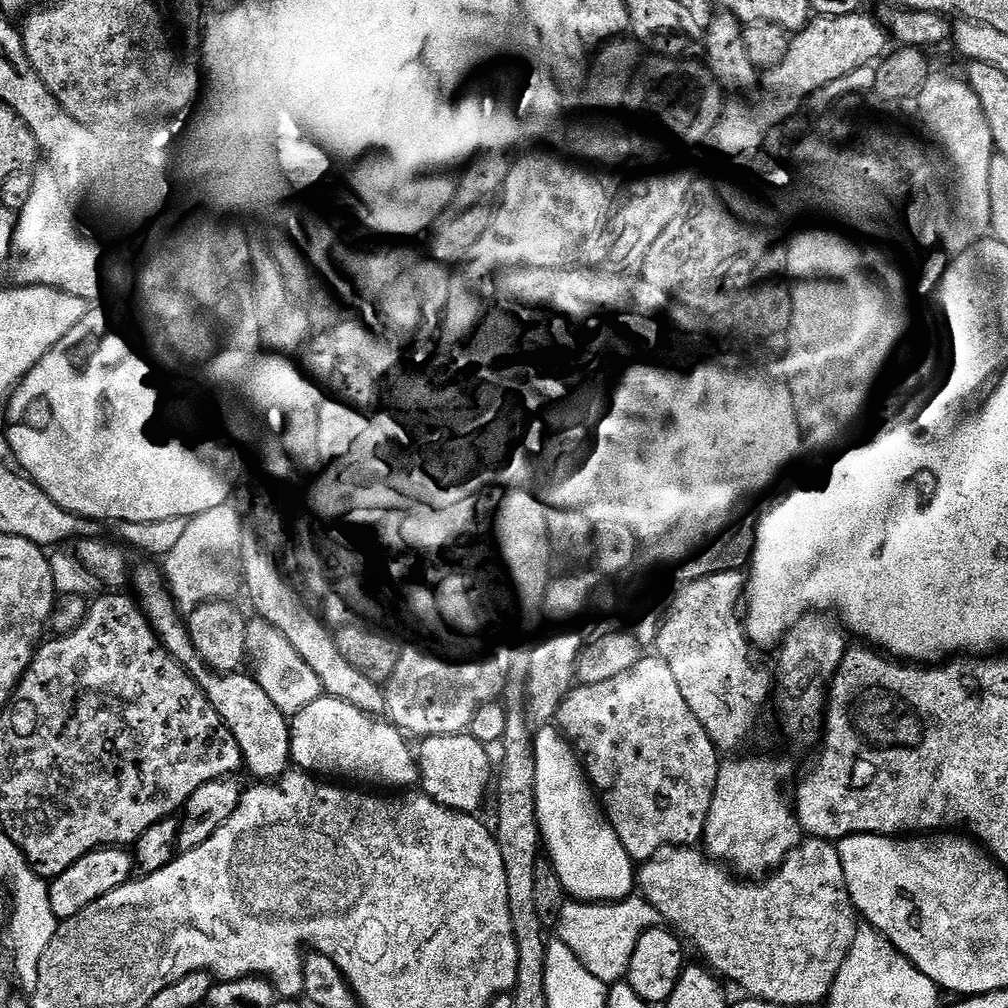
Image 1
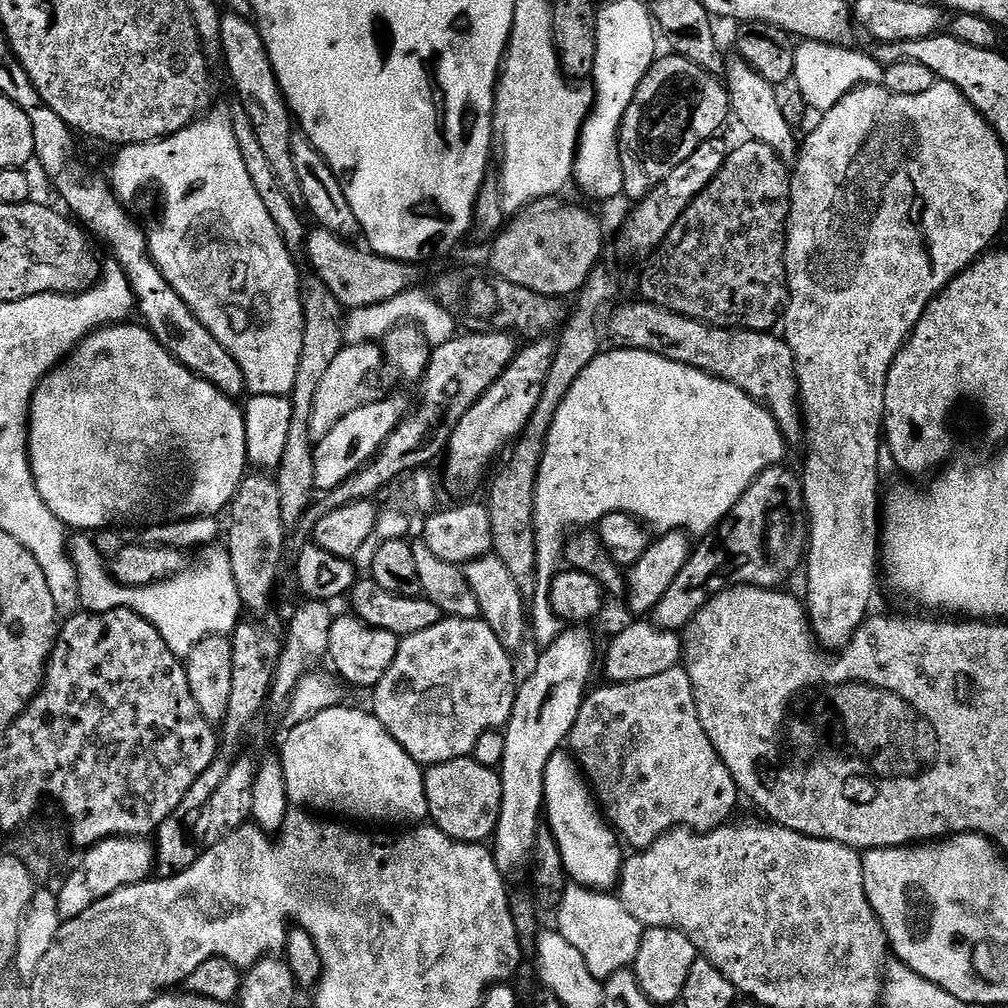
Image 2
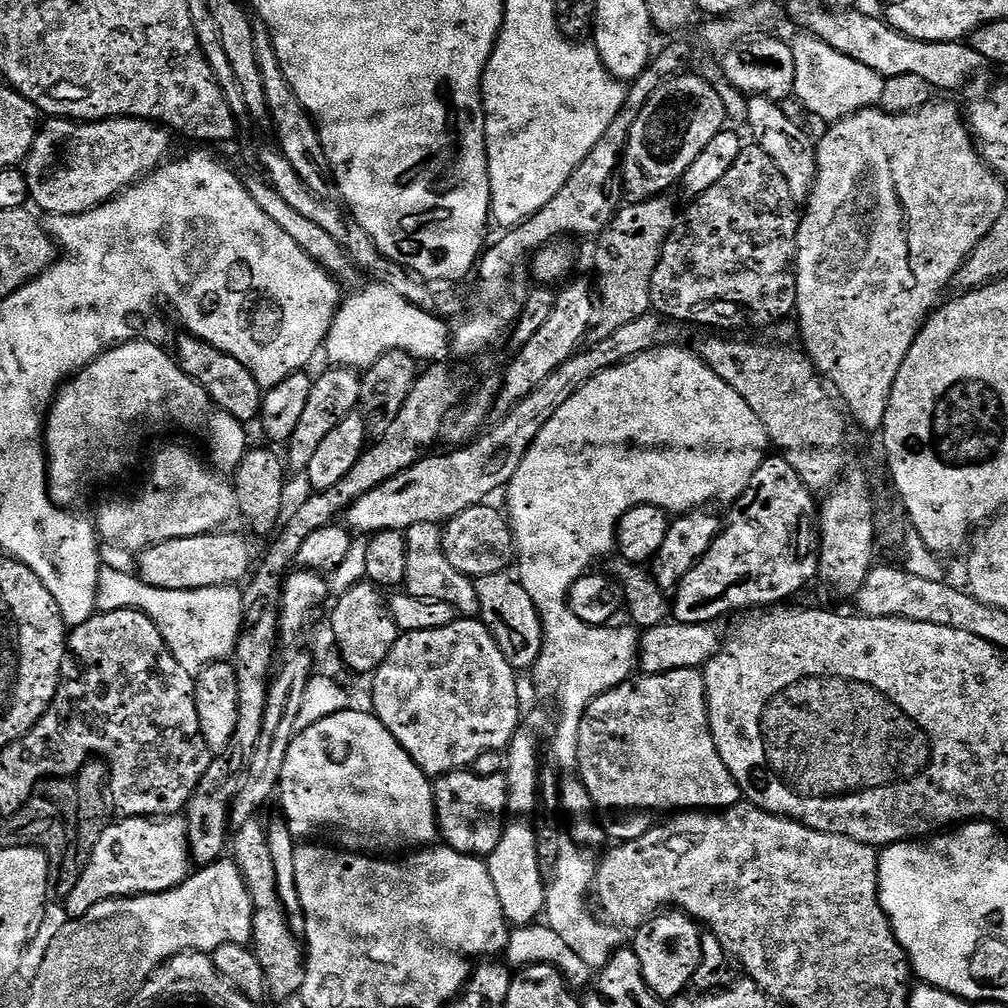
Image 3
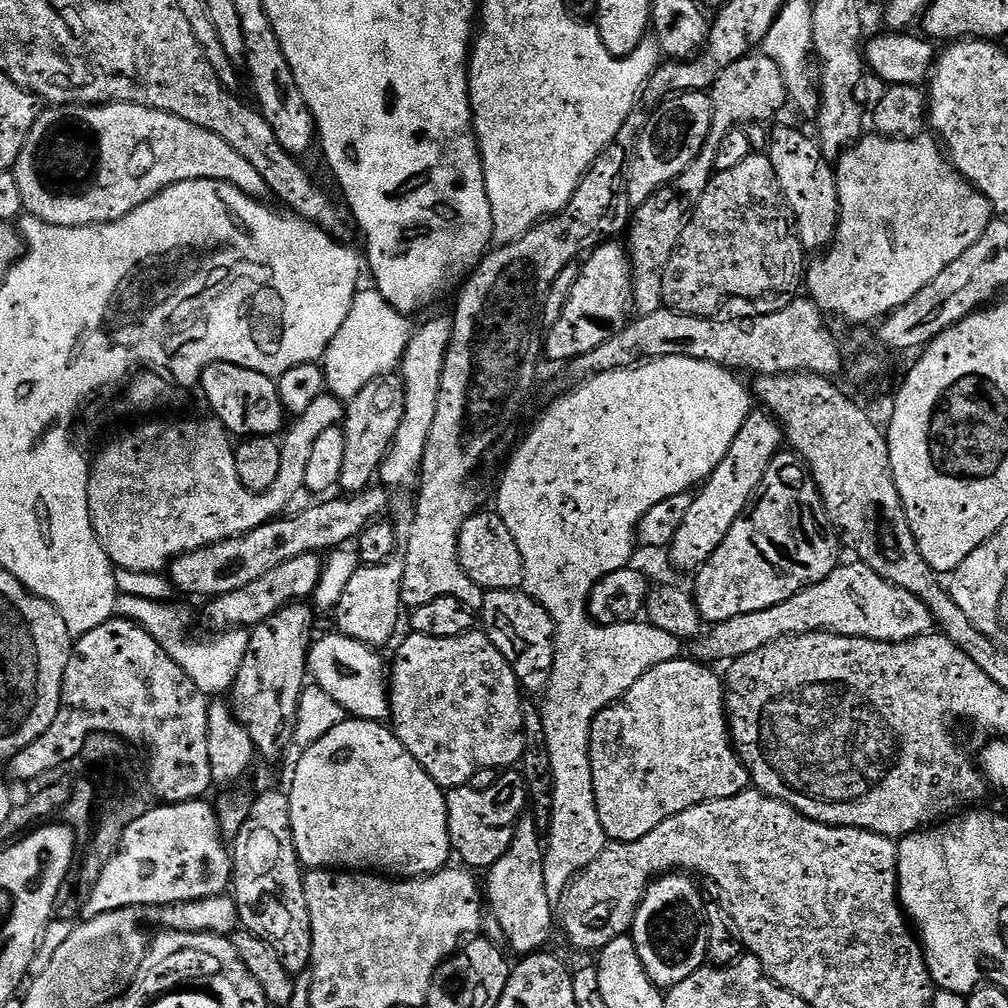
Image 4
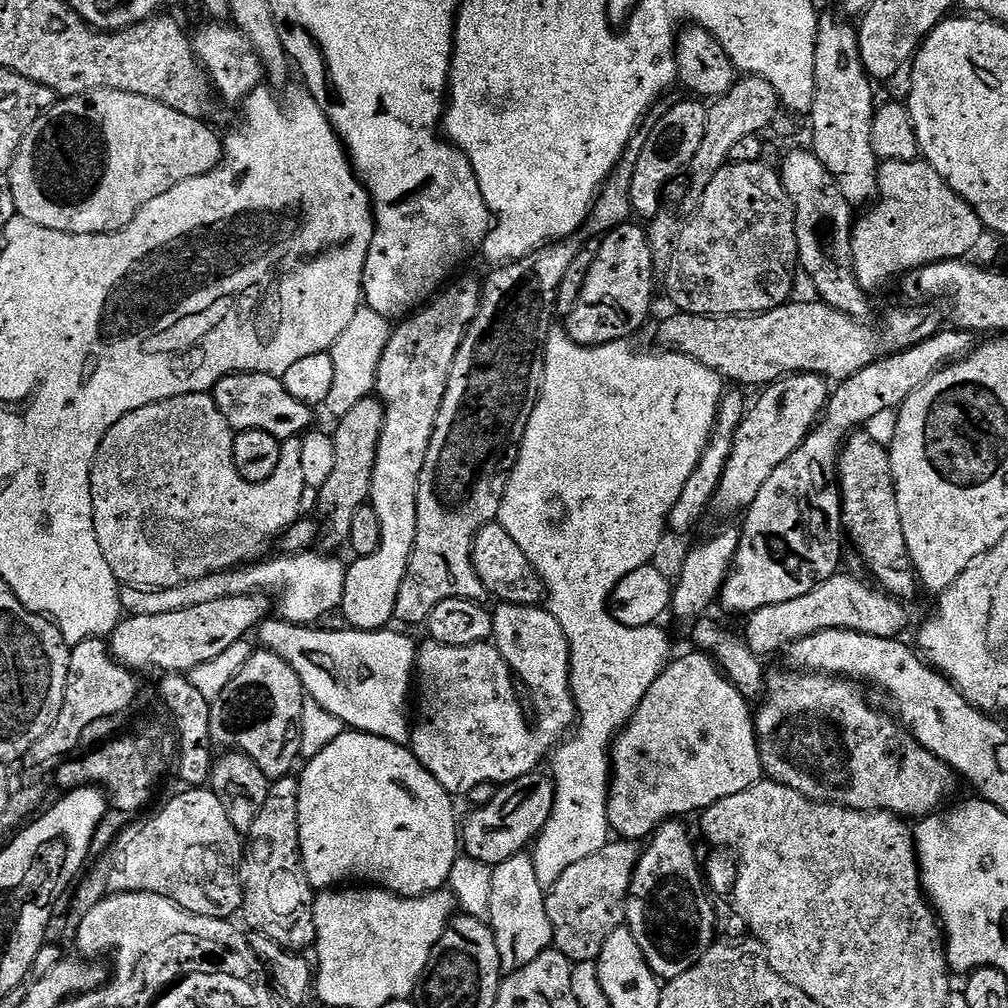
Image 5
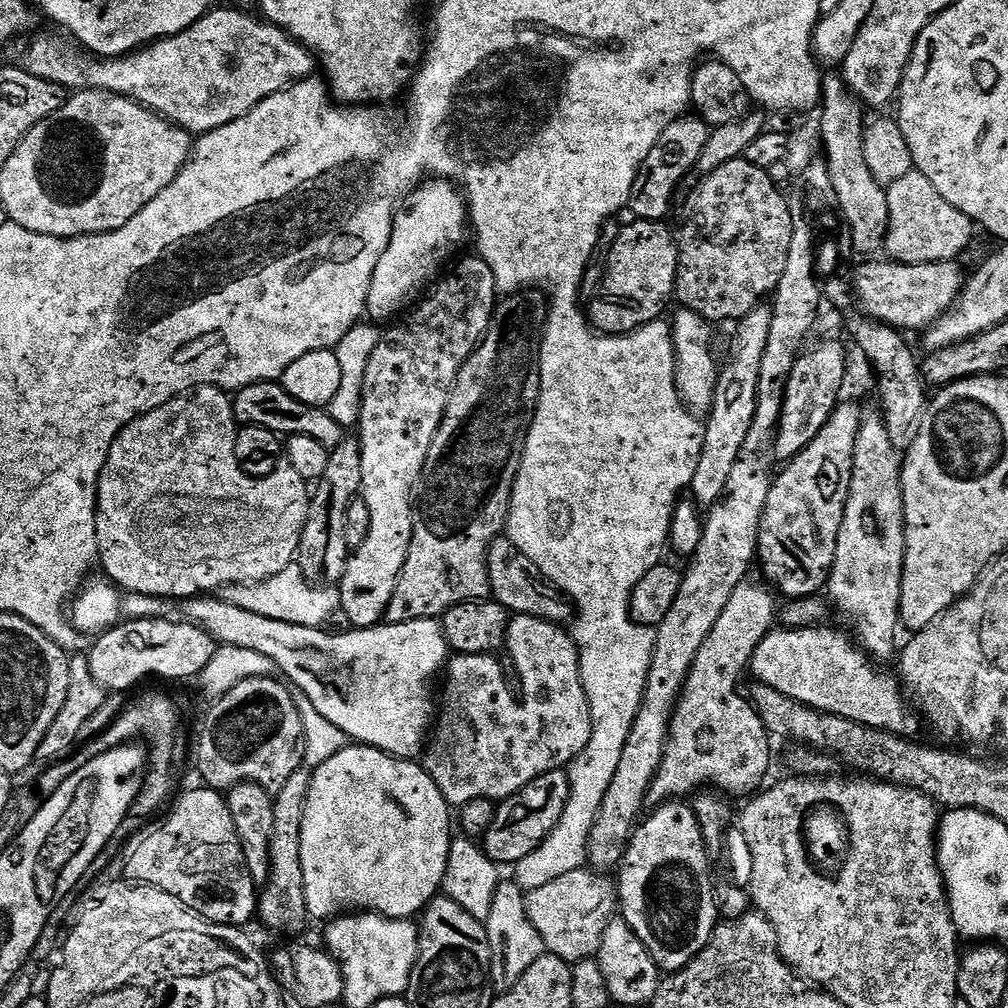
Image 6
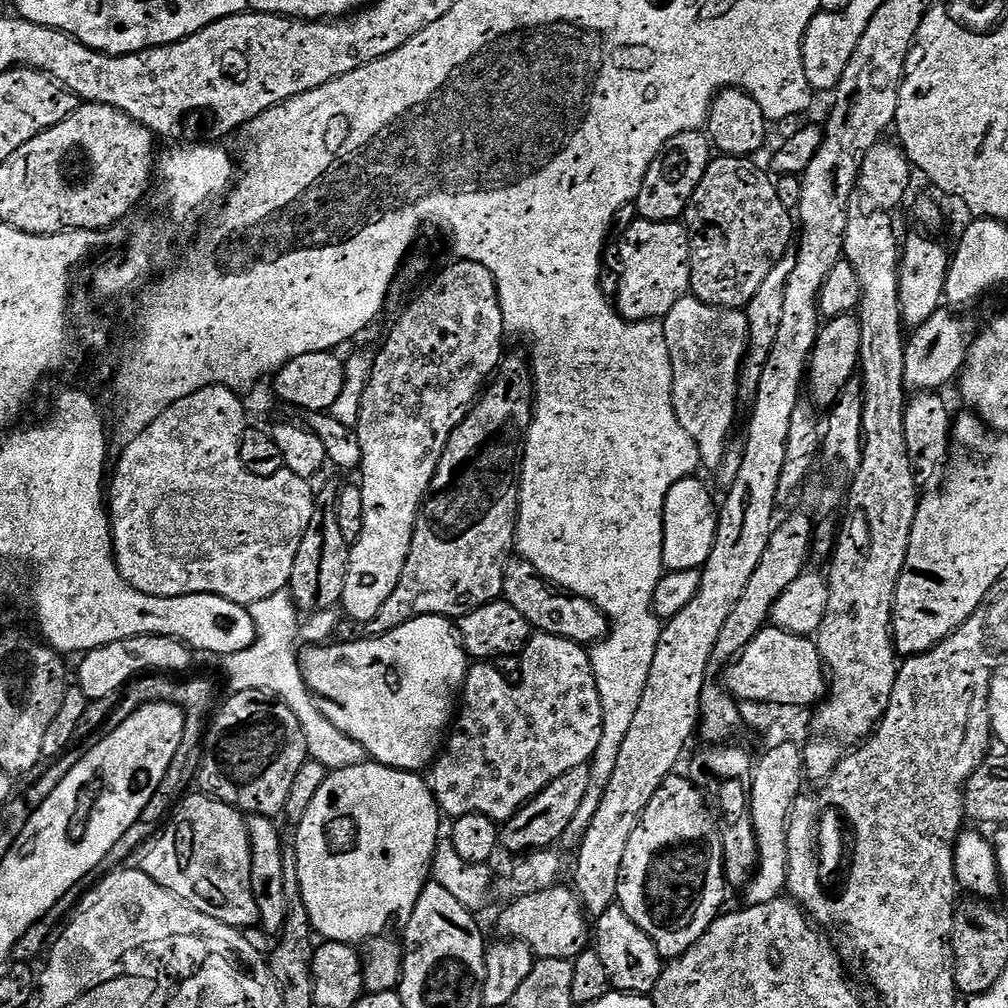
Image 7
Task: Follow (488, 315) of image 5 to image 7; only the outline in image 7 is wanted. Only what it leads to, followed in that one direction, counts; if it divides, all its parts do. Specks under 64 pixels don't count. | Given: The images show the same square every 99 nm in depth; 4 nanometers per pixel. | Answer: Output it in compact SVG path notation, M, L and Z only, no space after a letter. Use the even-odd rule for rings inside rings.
M505 355L500 361L500 367L490 383L481 391L479 400L472 405L468 416L450 434L450 442L446 442L442 458L438 462L438 470L428 487L428 494L420 505L420 513L416 516L416 529L410 542L410 554L406 558L406 566L402 566L402 578L398 578L398 586L394 586L394 594L386 598L382 610L374 614L374 618L367 623L367 635L369 637L381 636L414 618L423 616L447 616L459 618L481 608L494 600L501 599L504 595L502 590L502 578L510 557L514 552L516 542L516 518L520 515L520 467L524 464L524 441L528 438L528 427L532 425L532 409L536 402L536 385L532 378L532 370L527 359L520 356Z

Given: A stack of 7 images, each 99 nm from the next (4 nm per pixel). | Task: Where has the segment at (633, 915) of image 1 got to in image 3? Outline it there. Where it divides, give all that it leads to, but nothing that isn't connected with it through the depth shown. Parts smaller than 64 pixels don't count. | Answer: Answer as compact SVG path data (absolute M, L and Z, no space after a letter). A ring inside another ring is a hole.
M566 842L562 846L558 854L558 866L552 872L550 883L546 888L542 916L550 930L554 930L566 945L582 958L588 969L599 970L606 966L606 962L610 962L614 953L620 951L625 943L625 933L603 919L595 920L591 910L588 909L598 864L595 859L592 861L587 855L591 856L575 842Z

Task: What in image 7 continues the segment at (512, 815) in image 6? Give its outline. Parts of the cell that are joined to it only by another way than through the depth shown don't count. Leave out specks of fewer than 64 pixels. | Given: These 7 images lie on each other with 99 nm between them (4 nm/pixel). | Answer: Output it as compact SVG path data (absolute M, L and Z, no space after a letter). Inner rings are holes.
M588 764L574 766L574 770L566 770L562 778L554 778L546 790L542 790L533 800L526 803L510 817L503 821L500 828L500 843L503 851L527 854L537 850L548 850L552 843L563 841L570 822L574 822L574 814L578 814L578 806L582 806L582 798L586 798L586 790L590 790L591 767Z

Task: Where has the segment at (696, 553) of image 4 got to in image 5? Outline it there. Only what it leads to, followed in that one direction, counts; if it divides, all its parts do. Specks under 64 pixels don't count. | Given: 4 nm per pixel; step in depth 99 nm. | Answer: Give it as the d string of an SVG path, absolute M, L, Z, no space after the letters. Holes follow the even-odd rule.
M797 372L775 380L761 392L764 393L753 404L751 401L745 411L736 435L732 437L730 462L726 462L726 470L722 470L714 508L724 516L748 509L754 498L758 498L758 490L762 490L766 478L770 478L770 474L774 474L774 470L778 470L778 466L802 446L828 406L830 384L823 376Z

